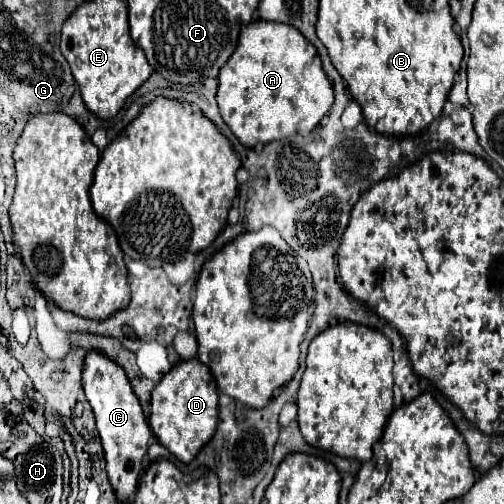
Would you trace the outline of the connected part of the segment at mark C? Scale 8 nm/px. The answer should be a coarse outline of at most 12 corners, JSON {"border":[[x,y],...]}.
{"border":[[98,350],[82,388],[110,484],[136,492],[150,426],[126,372]]}

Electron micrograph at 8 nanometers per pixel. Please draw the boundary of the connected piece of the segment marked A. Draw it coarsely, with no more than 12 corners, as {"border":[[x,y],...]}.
{"border":[[254,20],[218,74],[244,146],[310,134],[334,102],[298,28]]}

